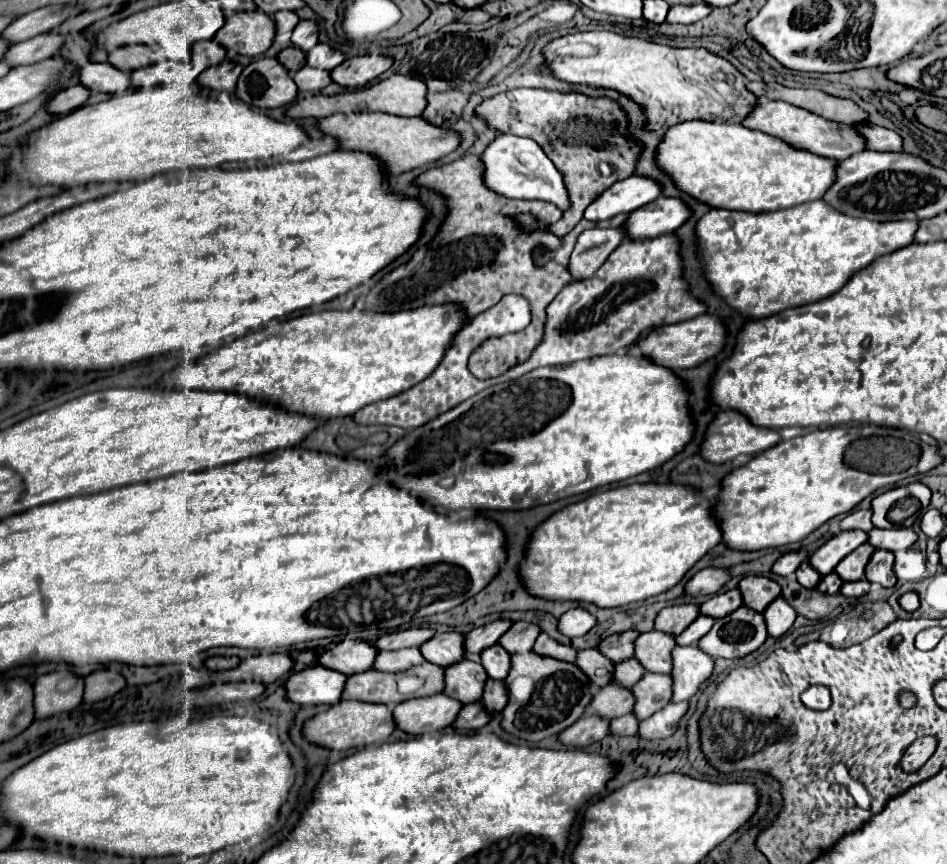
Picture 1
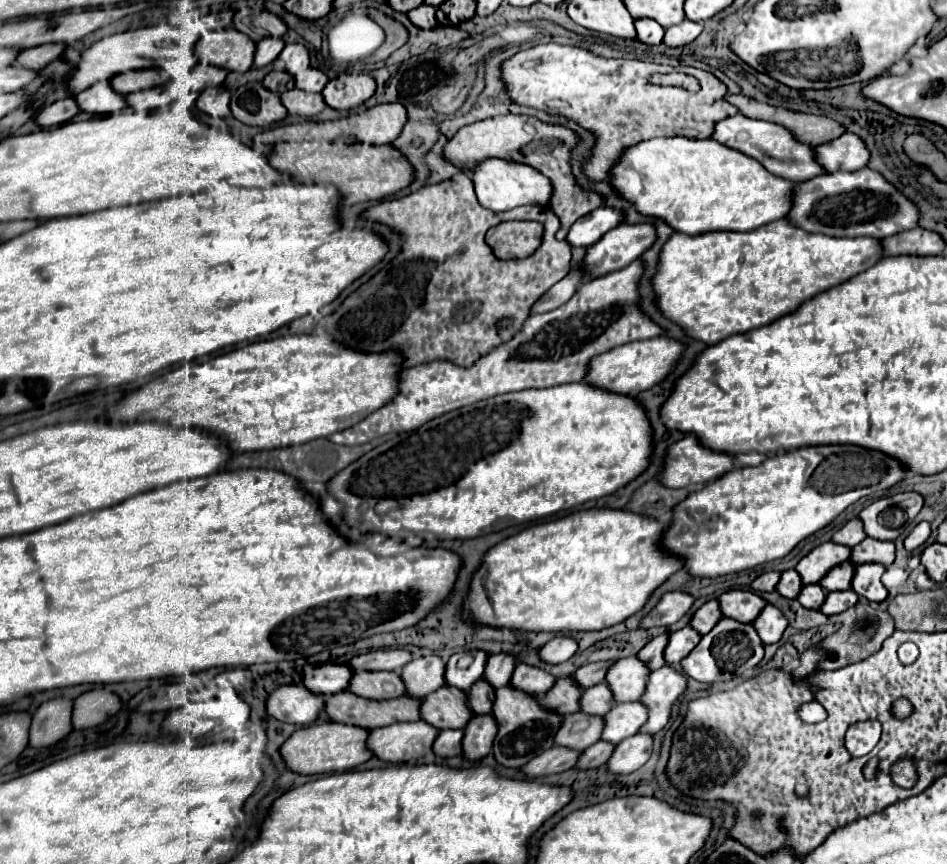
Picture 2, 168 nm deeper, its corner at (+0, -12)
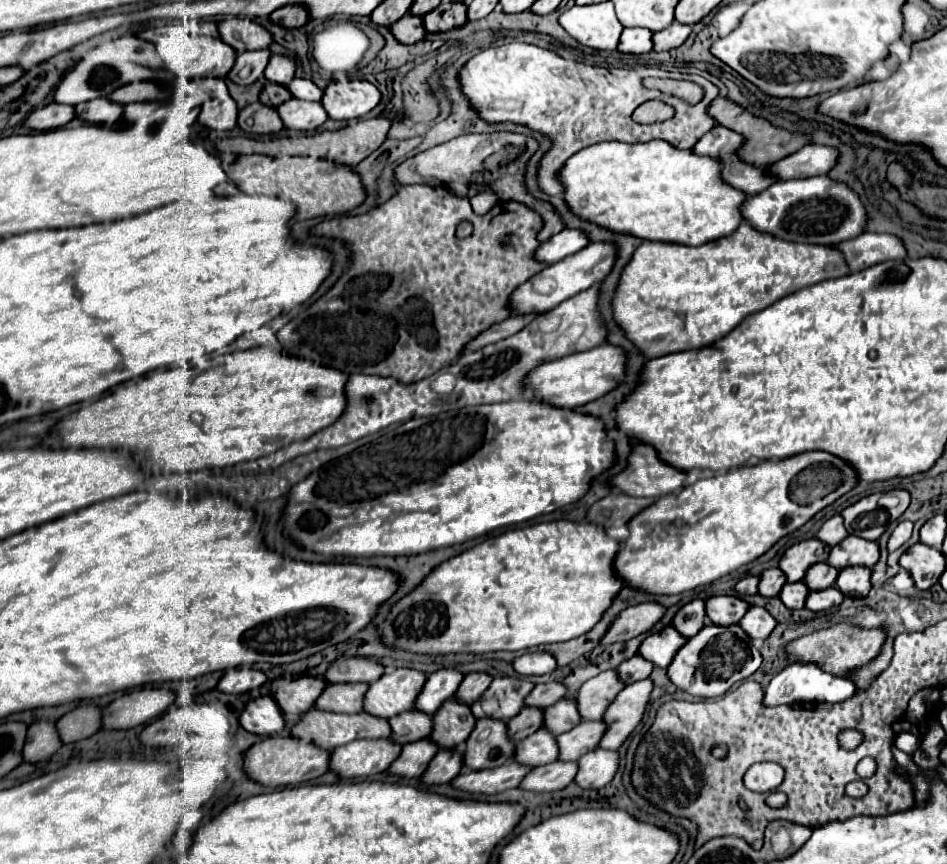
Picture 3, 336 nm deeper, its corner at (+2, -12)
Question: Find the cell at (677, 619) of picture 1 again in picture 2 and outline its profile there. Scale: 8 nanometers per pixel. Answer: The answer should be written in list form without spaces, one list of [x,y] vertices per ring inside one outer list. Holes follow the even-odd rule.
[[[666,634],[656,636],[636,656],[640,658],[640,662],[644,662],[648,666],[648,670],[658,670],[658,668],[662,668],[666,664],[664,656],[662,656],[666,644],[668,644],[668,636]]]

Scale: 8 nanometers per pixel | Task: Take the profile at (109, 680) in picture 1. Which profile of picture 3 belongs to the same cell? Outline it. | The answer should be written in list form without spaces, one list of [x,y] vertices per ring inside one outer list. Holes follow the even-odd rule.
[[[82,704],[72,712],[64,714],[56,722],[62,742],[70,744],[96,734],[102,728],[102,714],[104,714],[104,708],[98,704]]]

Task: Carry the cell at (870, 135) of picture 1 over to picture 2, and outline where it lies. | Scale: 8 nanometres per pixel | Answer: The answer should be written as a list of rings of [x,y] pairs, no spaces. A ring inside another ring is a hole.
[[[842,134],[824,146],[814,146],[814,160],[824,168],[824,172],[838,170],[860,170],[868,164],[870,152],[856,134]]]

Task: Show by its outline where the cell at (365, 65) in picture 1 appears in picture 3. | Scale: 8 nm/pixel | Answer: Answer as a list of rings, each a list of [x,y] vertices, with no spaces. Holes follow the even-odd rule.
[[[366,80],[330,82],[322,96],[322,106],[334,120],[352,120],[368,114],[380,102],[380,92]]]

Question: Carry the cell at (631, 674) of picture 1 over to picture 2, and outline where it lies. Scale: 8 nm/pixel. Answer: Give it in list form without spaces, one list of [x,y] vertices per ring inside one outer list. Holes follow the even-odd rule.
[[[596,684],[590,686],[582,692],[580,696],[580,712],[592,714],[592,716],[602,716],[612,708],[612,694],[606,684]]]

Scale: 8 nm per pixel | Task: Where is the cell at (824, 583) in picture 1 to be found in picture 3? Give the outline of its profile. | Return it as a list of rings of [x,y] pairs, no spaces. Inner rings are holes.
[[[794,582],[794,584],[786,584],[786,586],[782,588],[780,600],[782,600],[788,608],[796,610],[796,608],[804,608],[808,594],[810,594],[810,590],[808,590],[808,586],[806,586],[804,582]]]

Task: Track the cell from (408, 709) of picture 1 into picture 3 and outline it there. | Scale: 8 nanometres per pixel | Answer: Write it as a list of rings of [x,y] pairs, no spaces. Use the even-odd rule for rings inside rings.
[[[394,738],[354,740],[332,752],[330,770],[338,772],[342,778],[376,776],[390,768],[390,764],[402,754],[402,748],[404,746]]]

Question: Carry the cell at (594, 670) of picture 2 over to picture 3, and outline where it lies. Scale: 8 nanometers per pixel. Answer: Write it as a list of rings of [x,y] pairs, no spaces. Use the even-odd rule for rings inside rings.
[[[548,682],[548,684],[538,684],[530,696],[526,698],[526,706],[540,706],[540,708],[548,708],[550,704],[556,704],[558,700],[562,700],[568,694],[568,686],[564,686],[562,682]]]

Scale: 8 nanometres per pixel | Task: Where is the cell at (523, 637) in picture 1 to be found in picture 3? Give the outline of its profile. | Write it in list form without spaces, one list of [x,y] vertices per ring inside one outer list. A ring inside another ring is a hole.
[[[470,672],[462,680],[462,684],[460,684],[458,692],[456,692],[456,698],[460,698],[460,702],[472,704],[474,700],[478,700],[488,690],[490,682],[492,682],[490,674],[486,674],[486,672]]]

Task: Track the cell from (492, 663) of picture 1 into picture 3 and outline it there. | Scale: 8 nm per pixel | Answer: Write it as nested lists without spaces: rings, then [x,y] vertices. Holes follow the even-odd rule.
[[[450,698],[434,714],[434,734],[430,734],[430,738],[442,748],[458,748],[466,742],[474,726],[476,718],[470,706],[458,698]]]

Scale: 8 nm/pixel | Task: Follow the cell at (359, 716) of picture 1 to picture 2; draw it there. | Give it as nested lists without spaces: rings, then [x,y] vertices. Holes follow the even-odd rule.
[[[324,722],[324,724],[312,724],[306,728],[296,730],[280,748],[280,754],[286,762],[286,768],[294,774],[312,776],[312,774],[340,774],[348,772],[366,760],[372,758],[370,750],[366,748],[366,736],[368,732],[356,726],[336,724],[336,722]]]

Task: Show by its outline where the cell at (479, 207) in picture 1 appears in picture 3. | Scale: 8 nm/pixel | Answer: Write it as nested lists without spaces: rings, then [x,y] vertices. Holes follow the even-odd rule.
[[[414,184],[414,186],[402,186],[400,192],[390,198],[388,202],[380,204],[378,208],[366,212],[366,214],[358,214],[358,216],[336,216],[336,218],[330,218],[330,220],[324,220],[320,224],[314,226],[314,234],[318,236],[328,236],[328,238],[342,238],[344,242],[348,242],[348,246],[352,248],[354,256],[352,256],[352,266],[348,268],[348,272],[334,284],[334,288],[330,288],[318,302],[314,302],[312,306],[304,308],[294,320],[290,320],[284,330],[278,332],[278,340],[280,344],[294,356],[300,356],[300,358],[310,358],[314,362],[320,362],[324,366],[332,366],[332,368],[338,368],[346,374],[376,374],[376,376],[394,376],[398,378],[400,382],[412,382],[412,380],[418,380],[418,378],[424,378],[424,376],[432,376],[436,372],[440,372],[442,368],[450,366],[450,362],[454,362],[464,350],[466,346],[478,336],[482,334],[484,330],[488,330],[492,324],[498,324],[502,322],[504,318],[508,318],[512,312],[510,312],[510,296],[512,292],[528,282],[532,276],[536,276],[538,272],[542,272],[546,268],[546,262],[538,262],[534,258],[534,252],[538,250],[536,246],[540,246],[538,242],[538,232],[542,230],[544,226],[544,220],[540,218],[540,214],[532,208],[528,208],[526,204],[522,202],[500,202],[498,206],[494,206],[488,214],[484,216],[478,216],[472,212],[472,206],[470,206],[470,200],[466,198],[458,198],[454,196],[450,190],[446,190],[444,186],[428,186],[428,184]],[[460,220],[470,220],[474,224],[474,232],[464,238],[464,240],[458,240],[454,236],[454,230],[456,230],[456,224]],[[330,302],[338,302],[338,306],[346,306],[346,308],[328,308]]]

